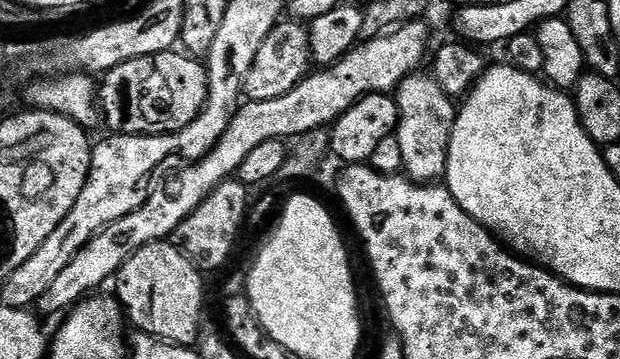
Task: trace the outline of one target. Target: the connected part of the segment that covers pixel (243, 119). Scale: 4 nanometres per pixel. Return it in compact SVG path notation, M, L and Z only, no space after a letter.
M418 19L403 24L401 28L394 28L385 35L357 43L341 60L316 70L320 72L313 71L305 76L298 86L294 86L294 90L290 90L290 94L282 94L282 98L241 103L230 126L226 126L226 134L202 159L184 166L177 176L170 177L157 192L155 189L141 208L126 214L126 218L118 218L118 222L104 228L85 248L78 250L70 266L66 266L66 270L62 270L62 274L58 274L58 278L54 278L54 282L47 287L46 294L42 294L38 302L39 315L59 317L67 313L89 294L95 293L99 284L107 280L109 283L140 248L167 241L172 231L223 180L239 173L242 162L246 162L246 158L253 150L258 150L258 146L271 140L283 141L284 136L299 138L327 129L364 96L379 92L388 94L395 90L423 65L420 63L428 48L428 28L424 23L423 19Z

